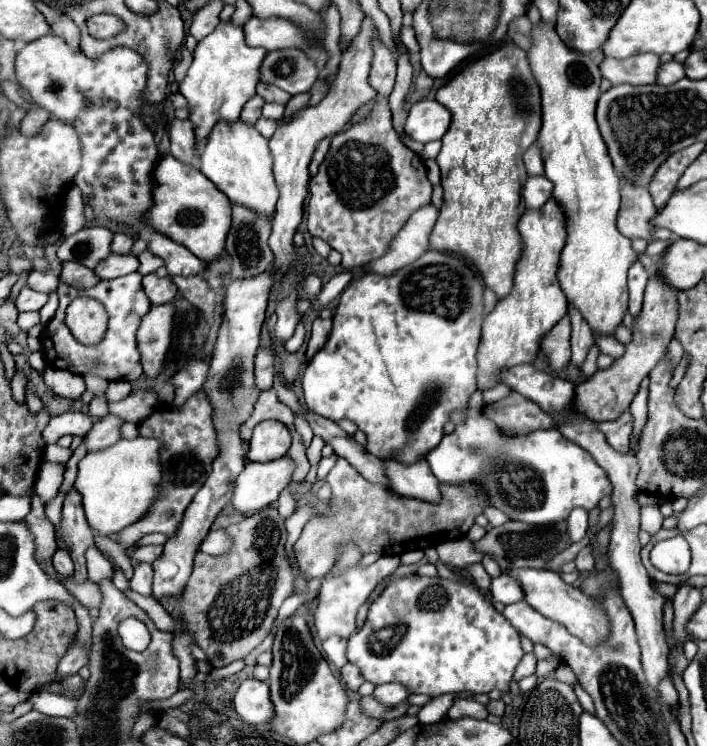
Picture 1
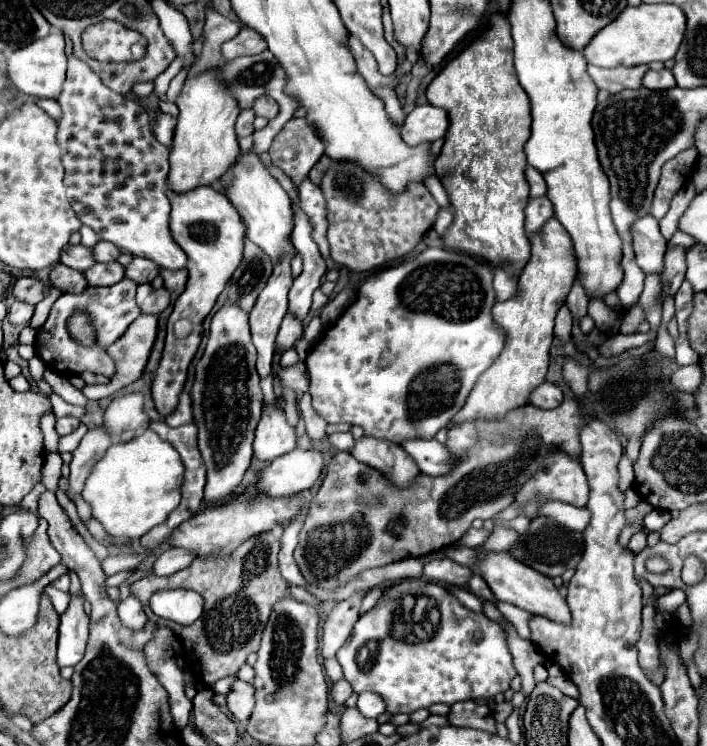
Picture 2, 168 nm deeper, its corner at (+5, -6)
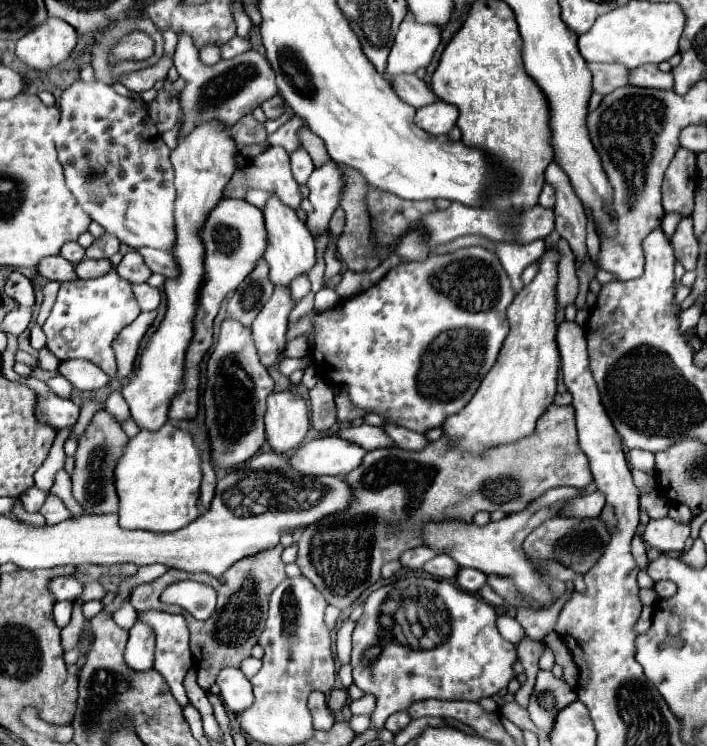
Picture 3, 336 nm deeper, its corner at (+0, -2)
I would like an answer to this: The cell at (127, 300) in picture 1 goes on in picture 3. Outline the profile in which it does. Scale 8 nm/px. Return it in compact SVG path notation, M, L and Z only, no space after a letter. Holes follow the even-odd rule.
M110 272L106 276L94 278L94 280L76 280L76 282L62 282L58 290L56 304L44 324L46 334L46 348L58 358L58 360L72 360L72 358L84 358L102 368L110 378L116 376L116 358L112 352L112 340L120 334L122 328L126 328L130 322L134 322L140 314L140 306L136 302L136 296L132 292L132 284L128 280L122 280L116 272Z

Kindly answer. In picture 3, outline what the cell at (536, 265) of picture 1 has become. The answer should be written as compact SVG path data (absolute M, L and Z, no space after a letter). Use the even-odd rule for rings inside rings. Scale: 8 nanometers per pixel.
M550 246L536 262L536 278L524 286L508 306L510 334L498 354L496 364L484 376L472 400L454 416L450 416L442 430L456 446L468 452L482 452L492 444L508 444L534 432L536 420L548 404L554 402L556 380L560 368L556 344L556 286L558 286L560 252Z

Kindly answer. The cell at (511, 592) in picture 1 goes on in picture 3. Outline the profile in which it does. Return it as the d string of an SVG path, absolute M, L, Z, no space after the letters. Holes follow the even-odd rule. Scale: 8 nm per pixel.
M462 568L456 574L456 582L462 590L476 594L484 584L486 584L486 574L480 570L472 570L472 568Z

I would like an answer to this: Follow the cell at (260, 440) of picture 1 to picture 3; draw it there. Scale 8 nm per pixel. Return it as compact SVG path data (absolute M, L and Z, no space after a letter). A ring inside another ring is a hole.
M272 392L266 410L266 440L276 454L290 454L296 450L308 428L310 416L304 398L294 392Z

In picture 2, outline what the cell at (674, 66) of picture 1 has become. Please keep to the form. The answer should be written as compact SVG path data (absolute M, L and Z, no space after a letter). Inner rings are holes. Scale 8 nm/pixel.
M649 70L645 76L643 76L643 86L645 88L651 88L651 90L667 90L667 88L673 88L675 86L675 78L673 78L673 72L671 70Z

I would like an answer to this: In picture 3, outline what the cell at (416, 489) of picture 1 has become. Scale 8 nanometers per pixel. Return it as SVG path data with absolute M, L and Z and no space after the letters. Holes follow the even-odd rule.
M350 426L338 432L338 436L342 436L348 442L354 442L358 446L362 446L364 450L376 450L376 448L394 448L394 440L384 432L384 428L380 426Z

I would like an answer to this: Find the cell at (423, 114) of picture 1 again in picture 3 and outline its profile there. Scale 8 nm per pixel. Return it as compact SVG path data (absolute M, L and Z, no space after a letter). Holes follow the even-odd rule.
M438 100L436 104L426 104L416 112L416 124L434 136L448 134L450 128L456 124L456 118L458 108L442 100Z

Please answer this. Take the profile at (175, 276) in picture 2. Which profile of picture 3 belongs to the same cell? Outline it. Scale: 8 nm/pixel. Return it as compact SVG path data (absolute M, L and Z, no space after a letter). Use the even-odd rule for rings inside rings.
M140 248L138 252L144 256L144 262L152 272L162 274L164 278L176 278L180 274L180 268L176 266L176 260L170 252L160 252L152 248Z

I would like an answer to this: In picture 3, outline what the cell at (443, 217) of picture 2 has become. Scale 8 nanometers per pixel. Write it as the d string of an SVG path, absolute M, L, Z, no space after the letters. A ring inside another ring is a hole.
M544 240L532 242L532 244L494 244L494 254L498 256L498 260L502 262L506 274L512 280L514 292L520 292L522 288L522 280L520 274L526 266L534 264L546 250Z

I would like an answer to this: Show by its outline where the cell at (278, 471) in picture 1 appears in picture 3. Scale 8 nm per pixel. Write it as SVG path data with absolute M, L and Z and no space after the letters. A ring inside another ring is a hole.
M324 436L302 444L292 456L290 466L300 474L312 476L344 476L364 458L364 448L342 440L340 436Z

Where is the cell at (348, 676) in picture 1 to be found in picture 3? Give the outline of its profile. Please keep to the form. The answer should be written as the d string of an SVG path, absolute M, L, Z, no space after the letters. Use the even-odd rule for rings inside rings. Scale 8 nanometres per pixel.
M334 688L330 694L328 694L328 706L336 712L340 710L348 700L348 694L346 694L346 688Z

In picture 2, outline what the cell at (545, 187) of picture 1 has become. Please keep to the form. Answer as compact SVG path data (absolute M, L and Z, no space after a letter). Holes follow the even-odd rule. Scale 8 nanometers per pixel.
M531 198L525 208L525 230L527 234L539 232L549 218L553 218L553 208L549 198Z

